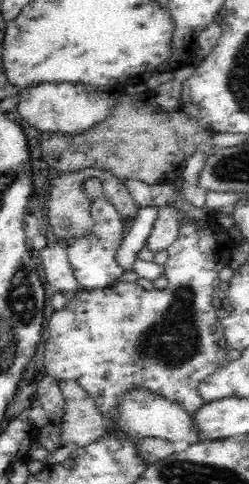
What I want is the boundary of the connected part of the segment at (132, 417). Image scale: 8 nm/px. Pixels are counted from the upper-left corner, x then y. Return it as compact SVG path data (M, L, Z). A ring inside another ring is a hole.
M136 389L126 393L122 405L120 405L120 426L130 436L138 437L159 437L167 441L184 441L189 446L202 444L205 439L202 432L196 428L194 416L189 414L180 404L176 404L159 395L153 395L149 391Z

